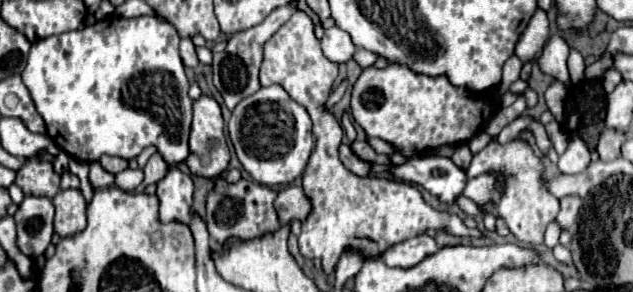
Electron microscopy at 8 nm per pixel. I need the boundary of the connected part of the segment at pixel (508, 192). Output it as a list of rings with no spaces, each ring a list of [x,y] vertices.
[[[491,140],[487,148],[483,148],[481,152],[477,152],[471,160],[471,166],[467,168],[467,176],[479,176],[481,172],[497,172],[497,168],[501,168],[501,172],[507,174],[507,186],[503,190],[503,198],[499,200],[497,206],[493,204],[485,204],[483,210],[491,212],[493,216],[497,216],[497,212],[505,218],[509,230],[527,244],[541,244],[543,242],[543,234],[547,224],[557,216],[557,208],[559,208],[559,200],[555,196],[549,196],[549,192],[545,192],[541,180],[541,162],[539,158],[531,152],[531,148],[525,142],[513,140],[509,144],[499,144],[497,140]]]

